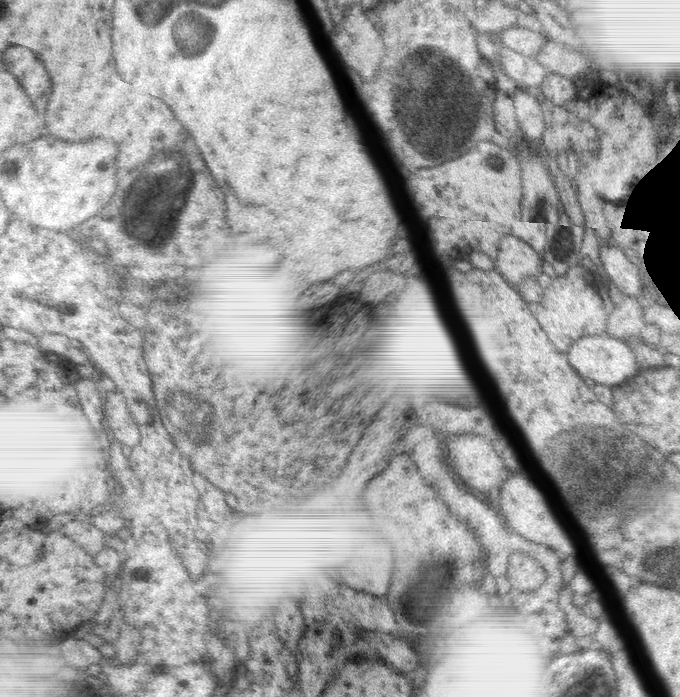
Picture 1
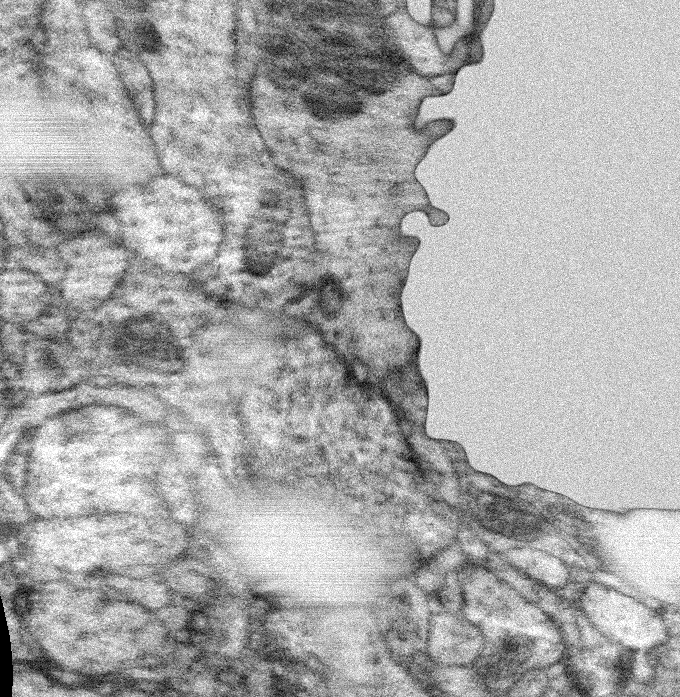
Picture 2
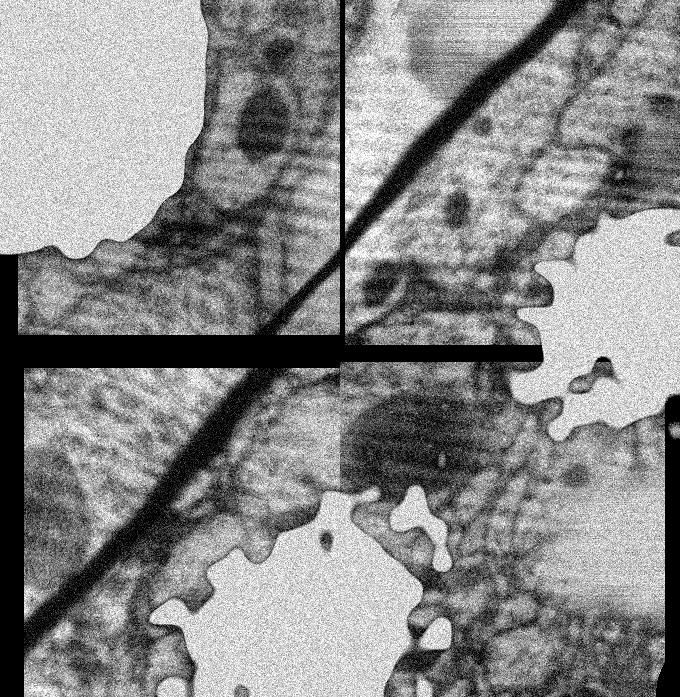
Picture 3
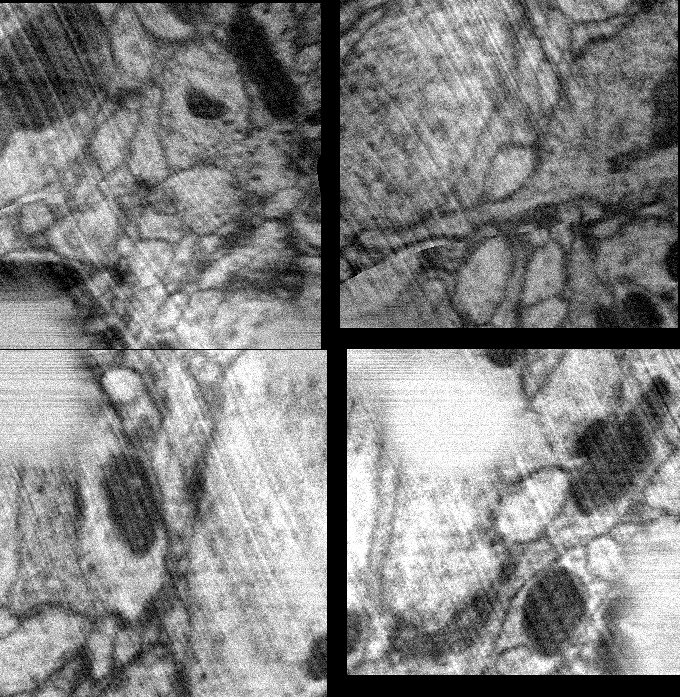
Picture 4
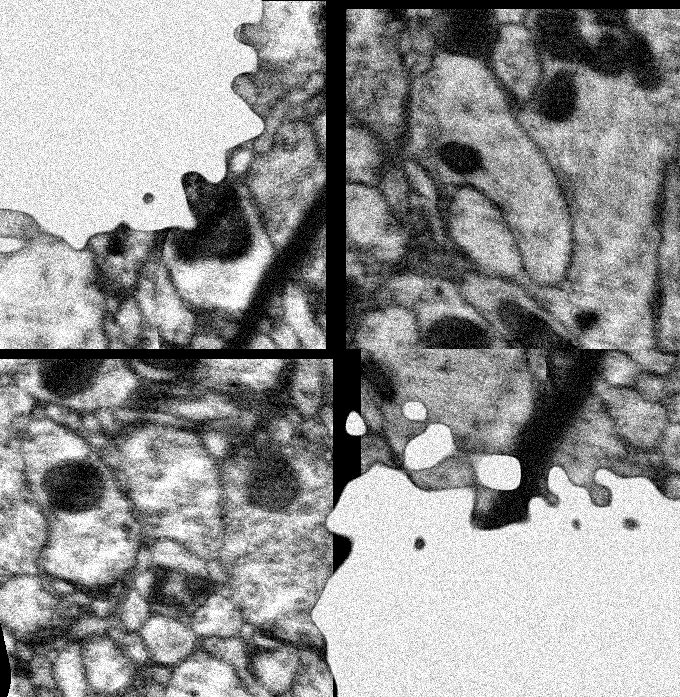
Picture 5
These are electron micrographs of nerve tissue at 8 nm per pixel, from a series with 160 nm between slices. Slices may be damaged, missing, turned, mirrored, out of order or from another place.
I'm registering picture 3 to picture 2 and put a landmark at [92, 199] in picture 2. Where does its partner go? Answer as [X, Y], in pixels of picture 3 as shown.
[629, 156]

